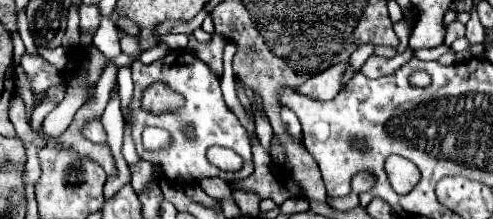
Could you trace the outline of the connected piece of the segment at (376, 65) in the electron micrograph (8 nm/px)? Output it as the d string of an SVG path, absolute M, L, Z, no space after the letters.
M408 46L404 52L396 54L394 58L382 58L382 56L376 56L372 54L366 64L362 66L362 72L368 76L368 78L380 78L380 76L386 76L386 74L392 74L396 72L400 66L404 66L410 58L414 58L414 50Z

